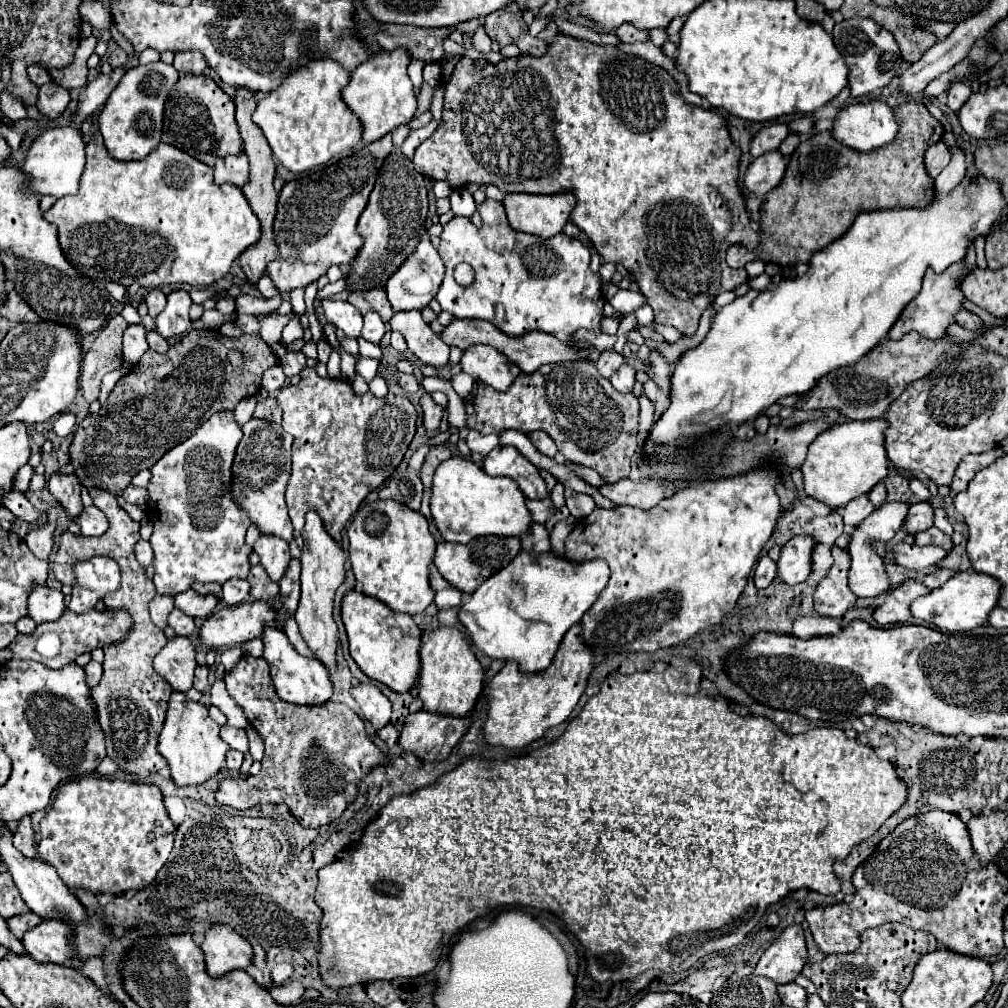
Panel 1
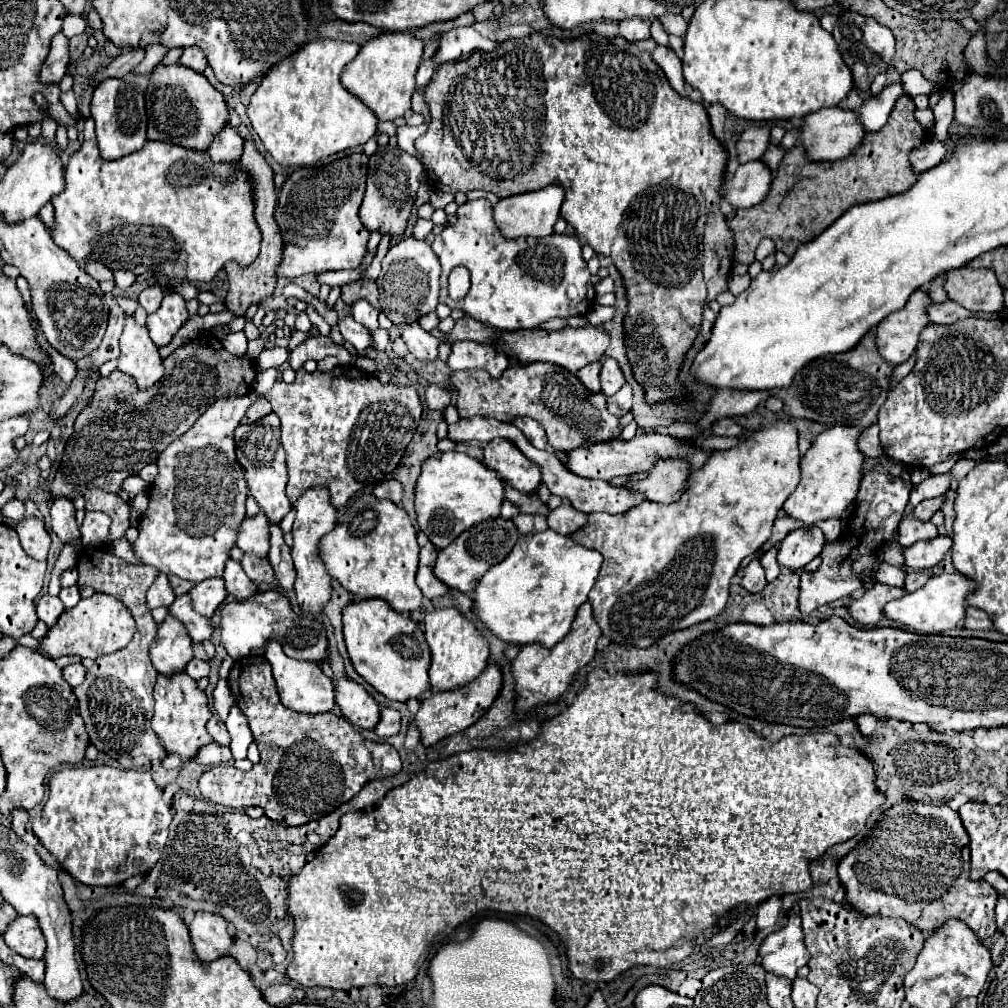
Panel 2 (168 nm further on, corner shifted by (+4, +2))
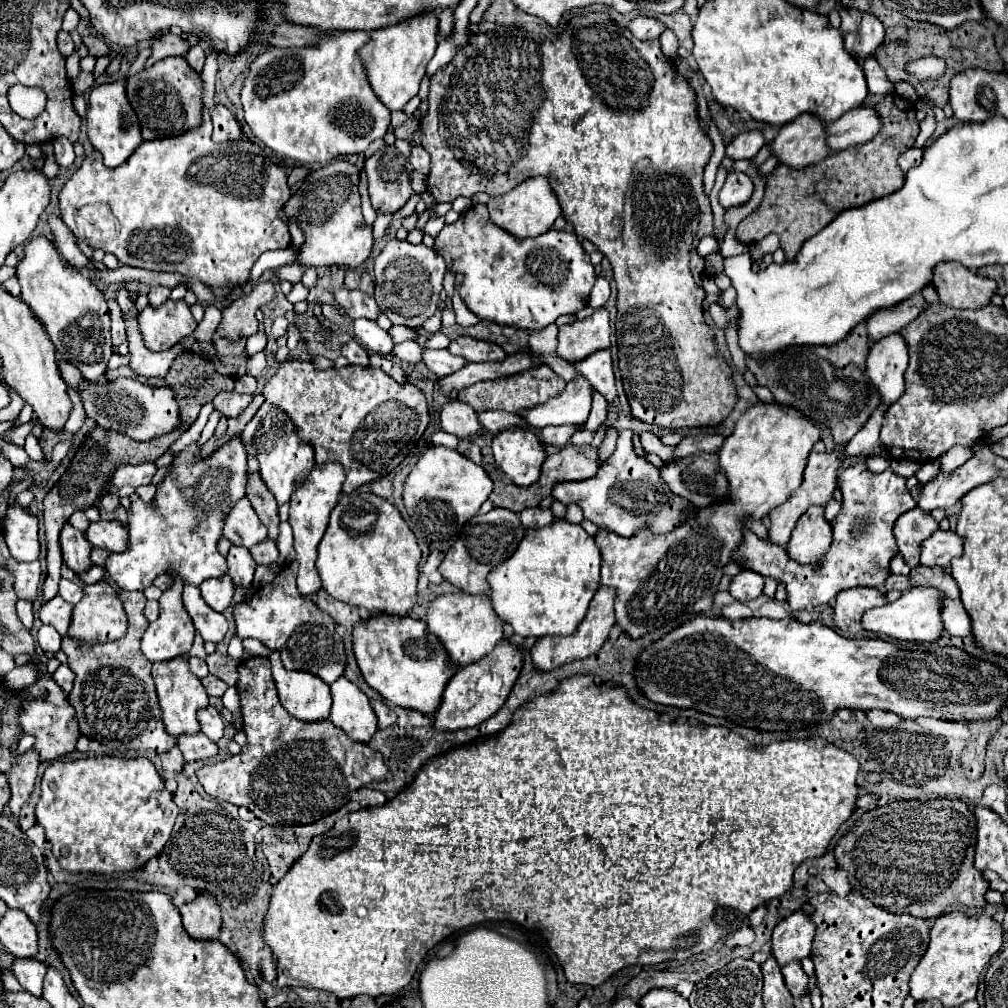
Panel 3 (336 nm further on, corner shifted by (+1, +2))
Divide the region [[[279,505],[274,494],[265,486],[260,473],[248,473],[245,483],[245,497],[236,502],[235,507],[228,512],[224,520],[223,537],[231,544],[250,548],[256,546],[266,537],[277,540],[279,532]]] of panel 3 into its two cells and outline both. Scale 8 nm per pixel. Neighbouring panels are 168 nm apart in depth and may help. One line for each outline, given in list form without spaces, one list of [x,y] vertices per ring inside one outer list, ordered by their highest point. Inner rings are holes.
[[[248,473],[245,483],[245,497],[250,500],[254,512],[267,528],[269,538],[277,540],[279,532],[279,505],[274,494],[265,486],[260,473]]]
[[[246,497],[236,502],[225,517],[223,537],[228,538],[231,544],[250,548],[264,541],[267,536],[267,528]]]

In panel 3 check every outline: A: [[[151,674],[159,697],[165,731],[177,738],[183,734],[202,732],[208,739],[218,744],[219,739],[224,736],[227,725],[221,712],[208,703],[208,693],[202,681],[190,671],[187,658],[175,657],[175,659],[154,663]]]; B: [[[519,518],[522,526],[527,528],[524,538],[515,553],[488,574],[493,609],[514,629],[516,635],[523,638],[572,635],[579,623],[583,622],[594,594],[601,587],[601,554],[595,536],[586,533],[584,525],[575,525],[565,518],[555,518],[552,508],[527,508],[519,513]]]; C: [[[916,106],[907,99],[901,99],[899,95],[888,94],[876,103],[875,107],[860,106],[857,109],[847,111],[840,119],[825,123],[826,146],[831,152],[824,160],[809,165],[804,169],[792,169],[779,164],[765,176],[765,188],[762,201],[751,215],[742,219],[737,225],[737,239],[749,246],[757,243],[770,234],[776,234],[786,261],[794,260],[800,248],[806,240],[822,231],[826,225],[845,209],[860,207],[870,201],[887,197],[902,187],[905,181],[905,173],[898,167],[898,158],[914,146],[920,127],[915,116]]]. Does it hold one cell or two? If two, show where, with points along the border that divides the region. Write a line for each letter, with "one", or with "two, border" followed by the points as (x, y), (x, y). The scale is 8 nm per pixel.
A: two, border (209, 704), (195, 714), (200, 731)
B: two, border (555, 520), (544, 526), (527, 528)
C: two, border (874, 107), (873, 109), (880, 120), (877, 132), (866, 142), (831, 152)

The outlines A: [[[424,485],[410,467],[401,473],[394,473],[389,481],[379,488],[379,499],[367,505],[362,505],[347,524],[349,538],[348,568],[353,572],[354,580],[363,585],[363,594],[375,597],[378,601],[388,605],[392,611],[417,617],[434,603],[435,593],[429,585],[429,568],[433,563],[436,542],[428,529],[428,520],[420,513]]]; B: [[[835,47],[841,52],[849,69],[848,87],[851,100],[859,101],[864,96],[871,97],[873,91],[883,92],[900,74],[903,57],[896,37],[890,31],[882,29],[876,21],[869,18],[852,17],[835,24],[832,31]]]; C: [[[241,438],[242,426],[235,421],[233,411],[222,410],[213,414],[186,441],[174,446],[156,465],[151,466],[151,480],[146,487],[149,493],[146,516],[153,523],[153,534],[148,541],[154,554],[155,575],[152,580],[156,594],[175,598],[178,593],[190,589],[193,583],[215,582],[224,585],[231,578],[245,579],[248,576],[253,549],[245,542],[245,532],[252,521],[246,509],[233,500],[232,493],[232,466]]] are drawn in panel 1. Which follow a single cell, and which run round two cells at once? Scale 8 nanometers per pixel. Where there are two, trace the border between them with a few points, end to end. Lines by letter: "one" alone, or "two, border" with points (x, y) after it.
A: two, border (379, 499), (392, 498), (418, 511)
B: one
C: one

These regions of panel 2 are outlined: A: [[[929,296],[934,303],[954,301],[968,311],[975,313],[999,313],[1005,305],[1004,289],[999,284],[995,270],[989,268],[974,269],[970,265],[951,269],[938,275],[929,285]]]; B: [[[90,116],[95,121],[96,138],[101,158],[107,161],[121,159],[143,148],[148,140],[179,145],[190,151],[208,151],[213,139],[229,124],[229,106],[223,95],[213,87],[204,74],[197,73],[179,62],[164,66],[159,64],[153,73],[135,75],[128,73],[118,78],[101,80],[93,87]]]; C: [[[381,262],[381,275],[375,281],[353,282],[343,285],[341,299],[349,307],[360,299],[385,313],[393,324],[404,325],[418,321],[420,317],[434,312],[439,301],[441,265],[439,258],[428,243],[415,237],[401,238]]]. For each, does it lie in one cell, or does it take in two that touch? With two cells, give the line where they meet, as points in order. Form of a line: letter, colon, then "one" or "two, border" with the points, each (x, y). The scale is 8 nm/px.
A: two, border (944, 274), (943, 288), (949, 299)
B: two, border (150, 74), (144, 91), (147, 118), (146, 136), (148, 139)
C: two, border (376, 282), (378, 296), (379, 309)

